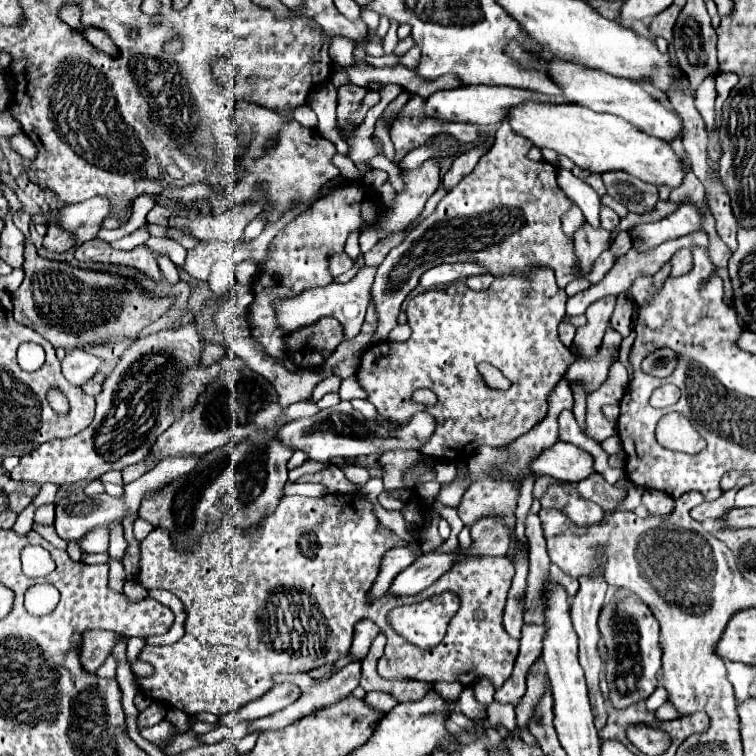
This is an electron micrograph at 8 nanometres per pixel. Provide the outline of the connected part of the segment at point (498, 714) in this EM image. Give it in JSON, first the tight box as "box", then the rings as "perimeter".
{"box":[487,702,517,730],"perimeter":[[[493,702],[487,706],[487,716],[489,716],[489,722],[491,726],[501,722],[505,724],[509,730],[517,728],[517,720],[515,720],[515,708],[511,704],[499,704],[499,702]]]}

